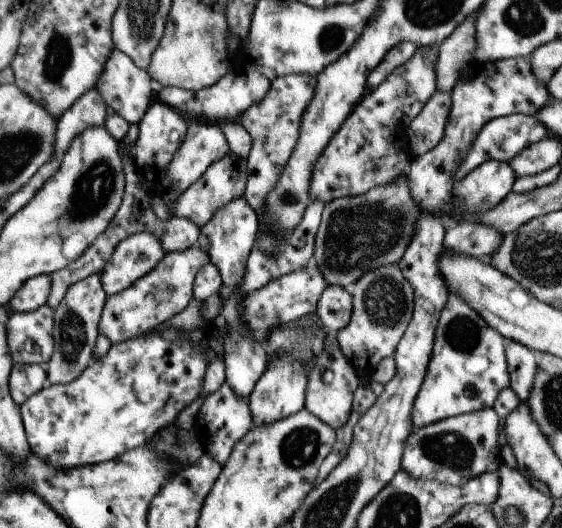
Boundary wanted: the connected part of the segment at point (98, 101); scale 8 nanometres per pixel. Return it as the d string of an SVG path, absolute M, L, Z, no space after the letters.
M95 87L87 90L67 108L55 122L55 142L53 142L52 159L60 162L71 140L87 130L87 128L101 128L105 122L105 107L99 92Z

